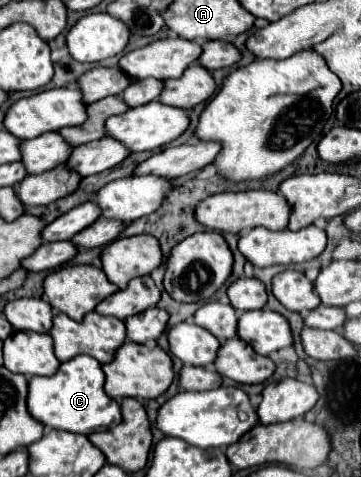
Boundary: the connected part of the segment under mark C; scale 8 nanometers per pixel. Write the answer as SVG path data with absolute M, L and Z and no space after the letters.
M77 355L61 363L59 371L51 377L29 379L29 413L51 429L89 435L99 429L109 429L121 423L121 409L115 399L103 391L105 375L101 363L89 355Z

